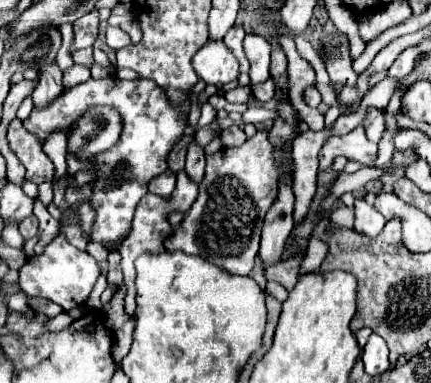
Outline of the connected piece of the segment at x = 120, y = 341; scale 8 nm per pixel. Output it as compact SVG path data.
M128 321L122 329L118 329L116 333L114 333L114 345L112 345L112 359L114 359L114 363L116 365L120 365L120 361L126 357L126 353L130 351L130 343L132 343L132 339L130 339L130 335L132 335L132 321Z

